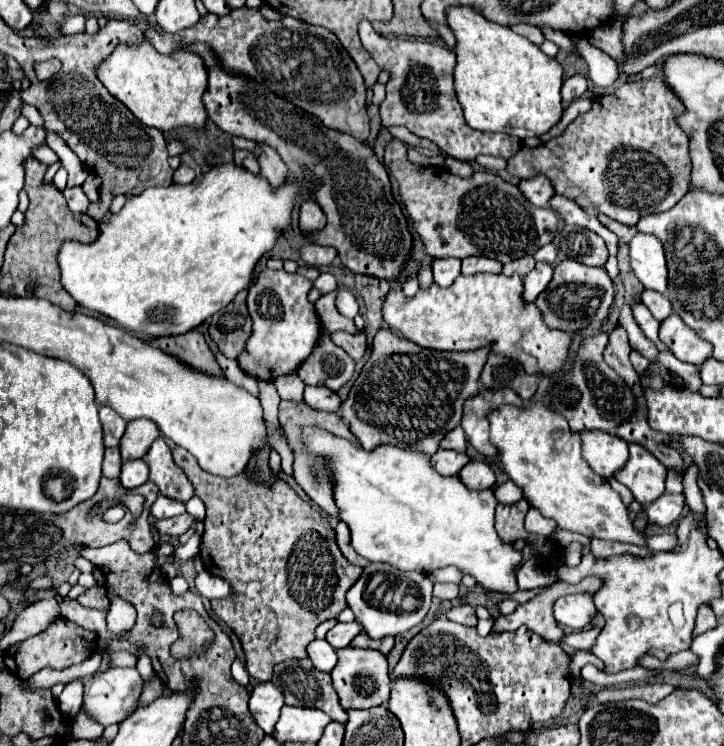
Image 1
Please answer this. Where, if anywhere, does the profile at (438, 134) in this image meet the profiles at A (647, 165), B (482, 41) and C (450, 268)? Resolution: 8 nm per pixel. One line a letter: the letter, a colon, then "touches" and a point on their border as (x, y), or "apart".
A: touches (513, 155)
B: touches (462, 109)
C: apart

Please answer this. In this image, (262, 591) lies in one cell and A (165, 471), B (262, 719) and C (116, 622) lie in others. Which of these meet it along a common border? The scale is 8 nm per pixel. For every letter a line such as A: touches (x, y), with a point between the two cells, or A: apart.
A: touches (183, 471)
B: touches (261, 682)
C: apart

